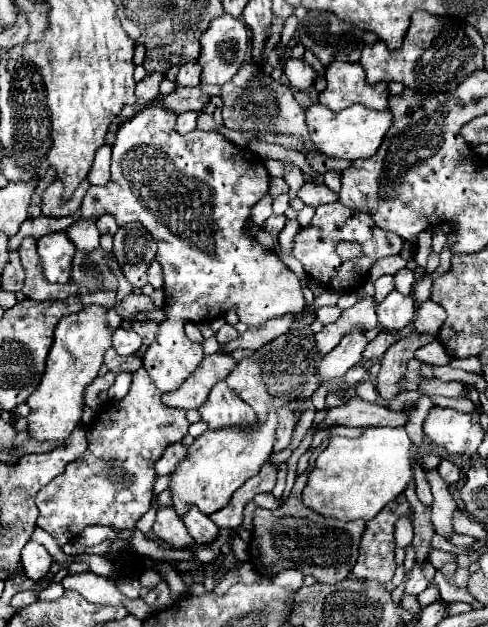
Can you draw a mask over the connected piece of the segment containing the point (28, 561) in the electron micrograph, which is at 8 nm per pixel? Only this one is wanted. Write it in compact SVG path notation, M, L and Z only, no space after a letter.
M28 542L26 548L22 548L22 566L26 576L32 580L42 580L48 574L52 562L54 558L38 542Z

